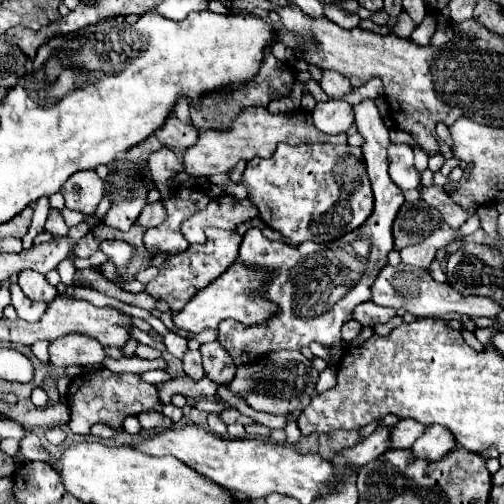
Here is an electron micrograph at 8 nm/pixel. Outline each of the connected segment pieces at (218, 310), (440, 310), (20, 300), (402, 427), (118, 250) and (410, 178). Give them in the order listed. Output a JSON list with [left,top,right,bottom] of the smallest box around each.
[[173,260,277,334],[371,264,503,318],[9,282,47,322],[389,420,425,450],[100,240,135,268],[389,144,419,188]]

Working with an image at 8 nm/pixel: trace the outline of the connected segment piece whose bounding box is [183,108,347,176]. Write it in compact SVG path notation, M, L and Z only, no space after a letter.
M245 108L233 122L229 130L207 130L201 132L197 142L183 152L183 172L189 176L213 176L229 172L239 160L251 160L255 156L269 158L275 152L279 142L301 144L301 142L331 142L331 144L347 144L345 134L329 136L317 132L311 122L311 114L305 110L289 112L289 114L269 114L265 108Z

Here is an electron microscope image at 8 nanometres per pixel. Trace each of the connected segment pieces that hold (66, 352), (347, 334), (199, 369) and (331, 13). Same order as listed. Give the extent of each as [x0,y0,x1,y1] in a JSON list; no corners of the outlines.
[[49,334,105,368],[343,320,361,342],[183,350,205,380],[325,6,361,28]]

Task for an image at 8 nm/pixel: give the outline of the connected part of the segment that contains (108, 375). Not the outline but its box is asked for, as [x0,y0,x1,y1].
[67,368,163,434]

